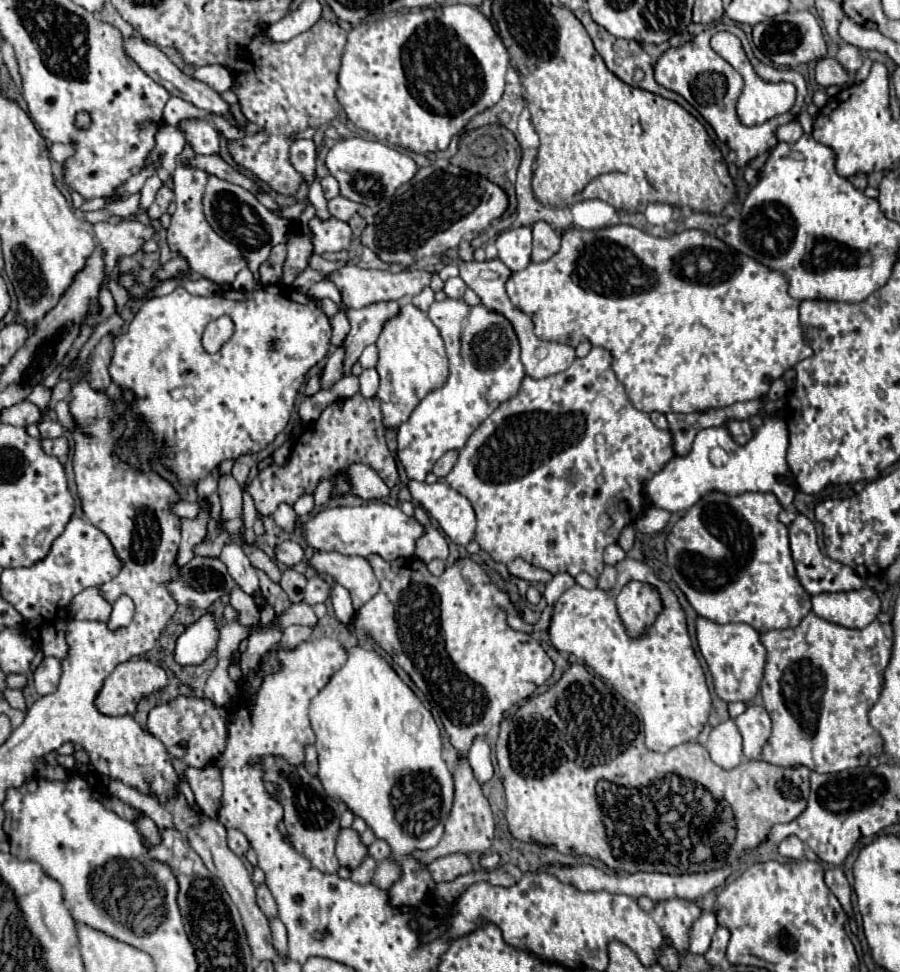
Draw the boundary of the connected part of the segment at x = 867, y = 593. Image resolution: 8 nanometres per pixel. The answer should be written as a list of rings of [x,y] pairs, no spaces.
[[[869,587],[841,593],[819,593],[813,597],[813,613],[825,621],[863,629],[881,611],[877,593]]]

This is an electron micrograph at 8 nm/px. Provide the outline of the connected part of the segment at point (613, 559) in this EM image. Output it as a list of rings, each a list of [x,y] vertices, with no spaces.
[[[609,545],[609,547],[605,549],[605,563],[607,563],[607,565],[615,565],[615,563],[621,561],[621,559],[625,559],[625,551],[623,551],[619,545]]]

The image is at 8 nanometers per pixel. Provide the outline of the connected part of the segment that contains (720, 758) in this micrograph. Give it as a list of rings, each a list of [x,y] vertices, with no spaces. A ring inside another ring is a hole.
[[[731,719],[725,721],[725,723],[715,725],[709,733],[705,749],[709,751],[711,759],[719,767],[723,767],[723,769],[737,767],[743,761],[741,733],[737,731],[737,725]]]

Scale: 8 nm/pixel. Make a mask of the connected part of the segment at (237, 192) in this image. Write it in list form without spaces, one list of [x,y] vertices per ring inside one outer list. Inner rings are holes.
[[[209,177],[207,181],[207,189],[205,189],[205,197],[203,197],[203,209],[205,209],[205,219],[209,221],[209,225],[213,227],[213,231],[217,235],[221,235],[223,239],[235,243],[243,255],[249,261],[249,269],[257,275],[259,265],[267,261],[269,251],[273,245],[279,243],[287,243],[289,239],[289,221],[281,219],[277,215],[273,215],[267,207],[263,207],[251,191],[233,185],[229,181],[223,181],[219,177]]]

